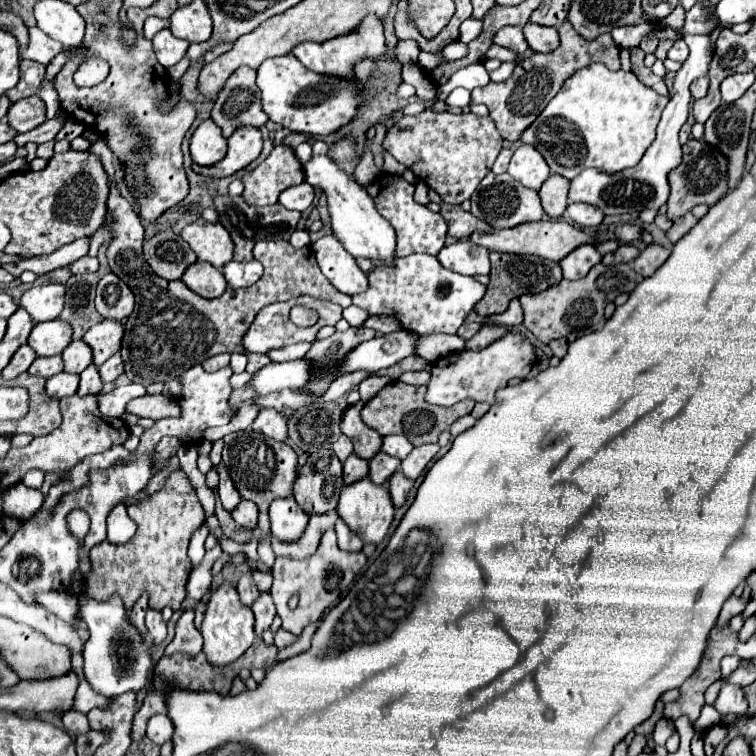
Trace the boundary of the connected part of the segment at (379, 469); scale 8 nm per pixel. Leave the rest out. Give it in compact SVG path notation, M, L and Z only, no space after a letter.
M380 451L370 459L370 479L378 485L386 483L392 477L392 473L398 469L398 465L400 465L400 459Z

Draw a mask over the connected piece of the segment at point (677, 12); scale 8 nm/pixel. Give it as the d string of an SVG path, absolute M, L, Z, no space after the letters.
M678 5L678 7L676 7L668 17L664 17L664 21L662 21L662 25L672 27L672 29L676 29L676 31L680 31L682 23L684 23L684 7L682 7L682 5Z

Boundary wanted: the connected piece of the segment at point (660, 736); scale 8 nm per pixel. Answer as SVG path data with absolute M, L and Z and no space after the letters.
M662 718L660 719L654 729L653 739L656 745L664 746L668 738L675 732L674 723Z

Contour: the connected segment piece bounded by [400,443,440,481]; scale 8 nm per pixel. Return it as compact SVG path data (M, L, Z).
M438 443L416 447L416 449L402 461L402 465L400 465L402 473L404 473L408 479L416 481L416 477L426 469L426 465L434 459L434 455L436 455L438 451L440 451L440 445L438 445Z

